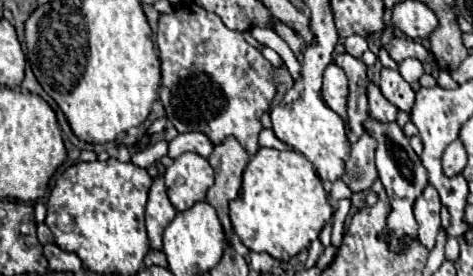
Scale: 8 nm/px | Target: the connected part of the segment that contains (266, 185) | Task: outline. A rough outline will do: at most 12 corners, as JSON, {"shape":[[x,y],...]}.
{"shape":[[259,148],[229,202],[253,252],[289,260],[331,220],[311,162]]}

